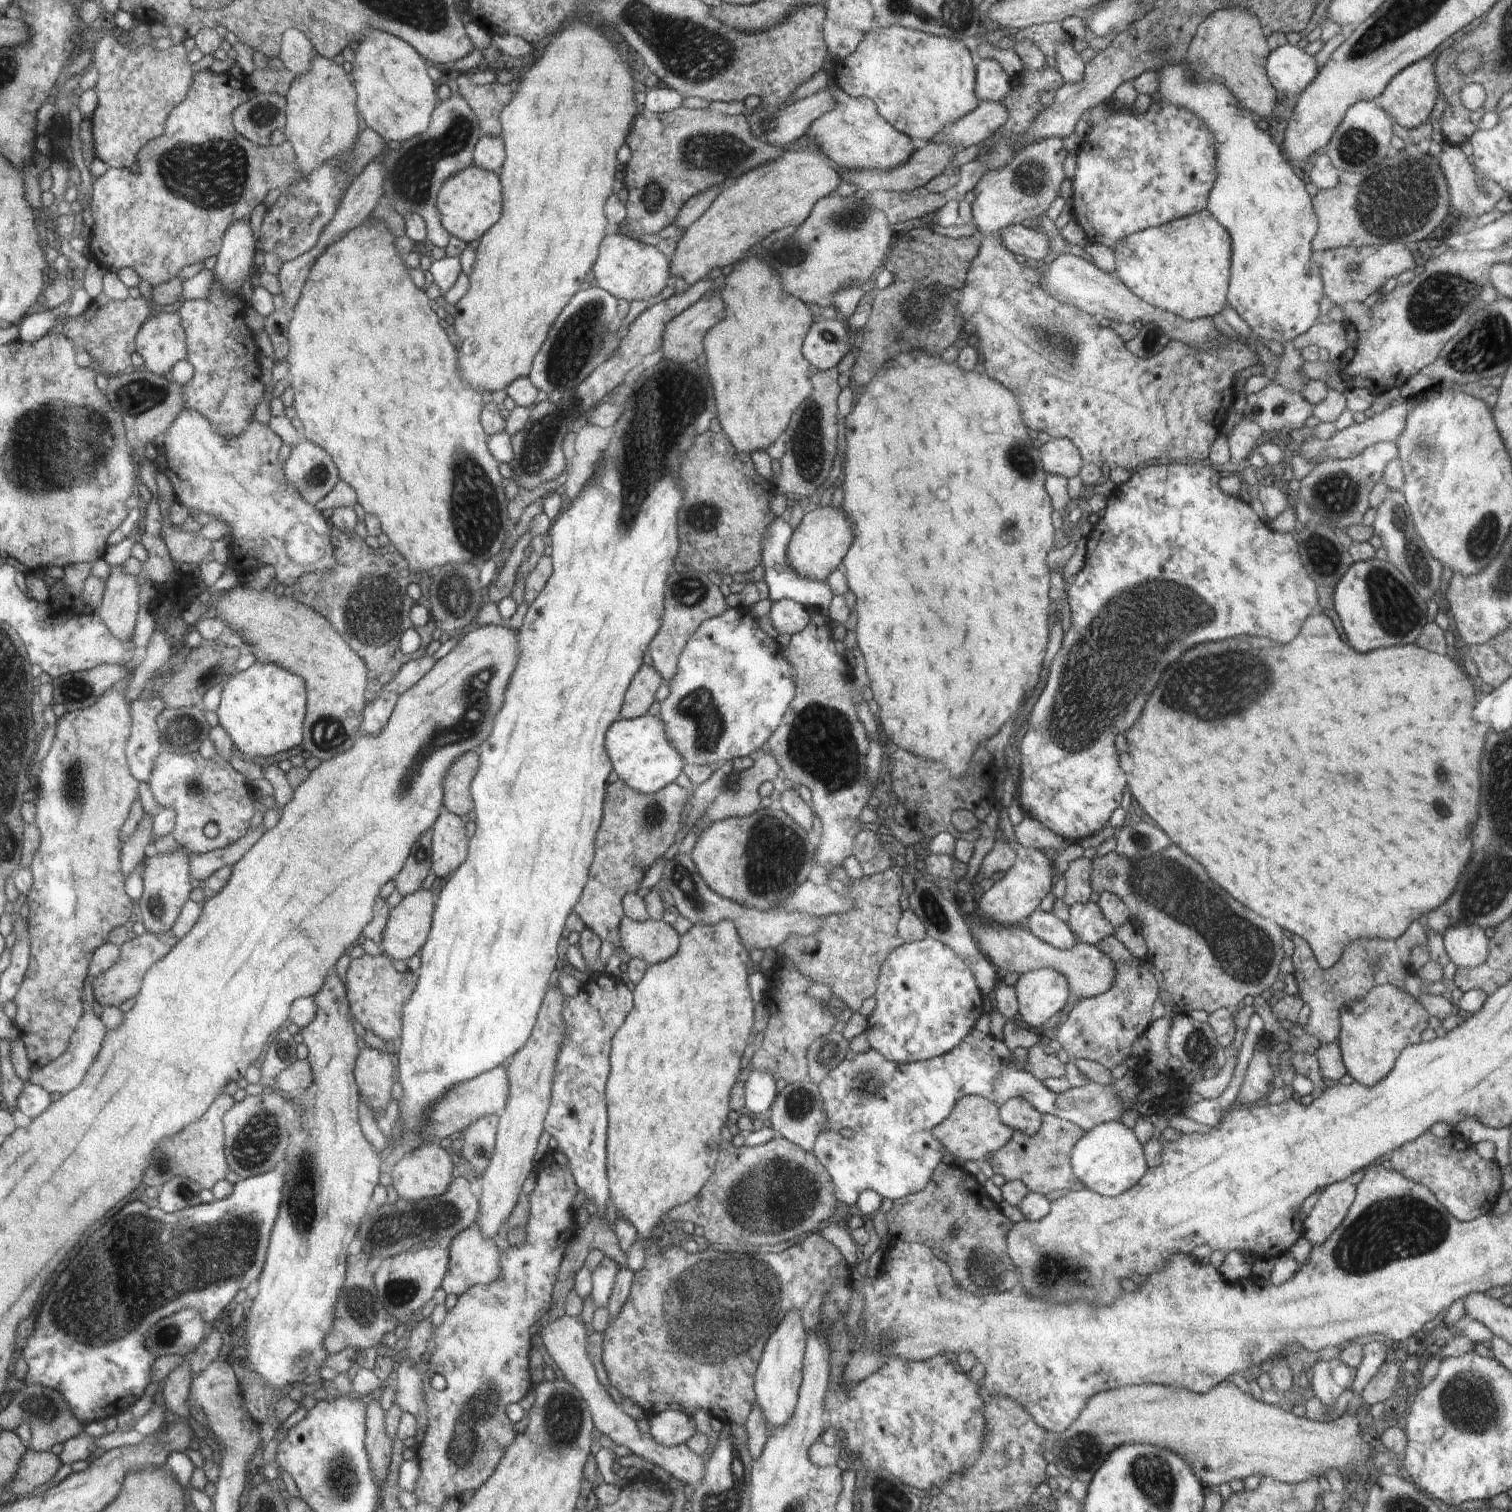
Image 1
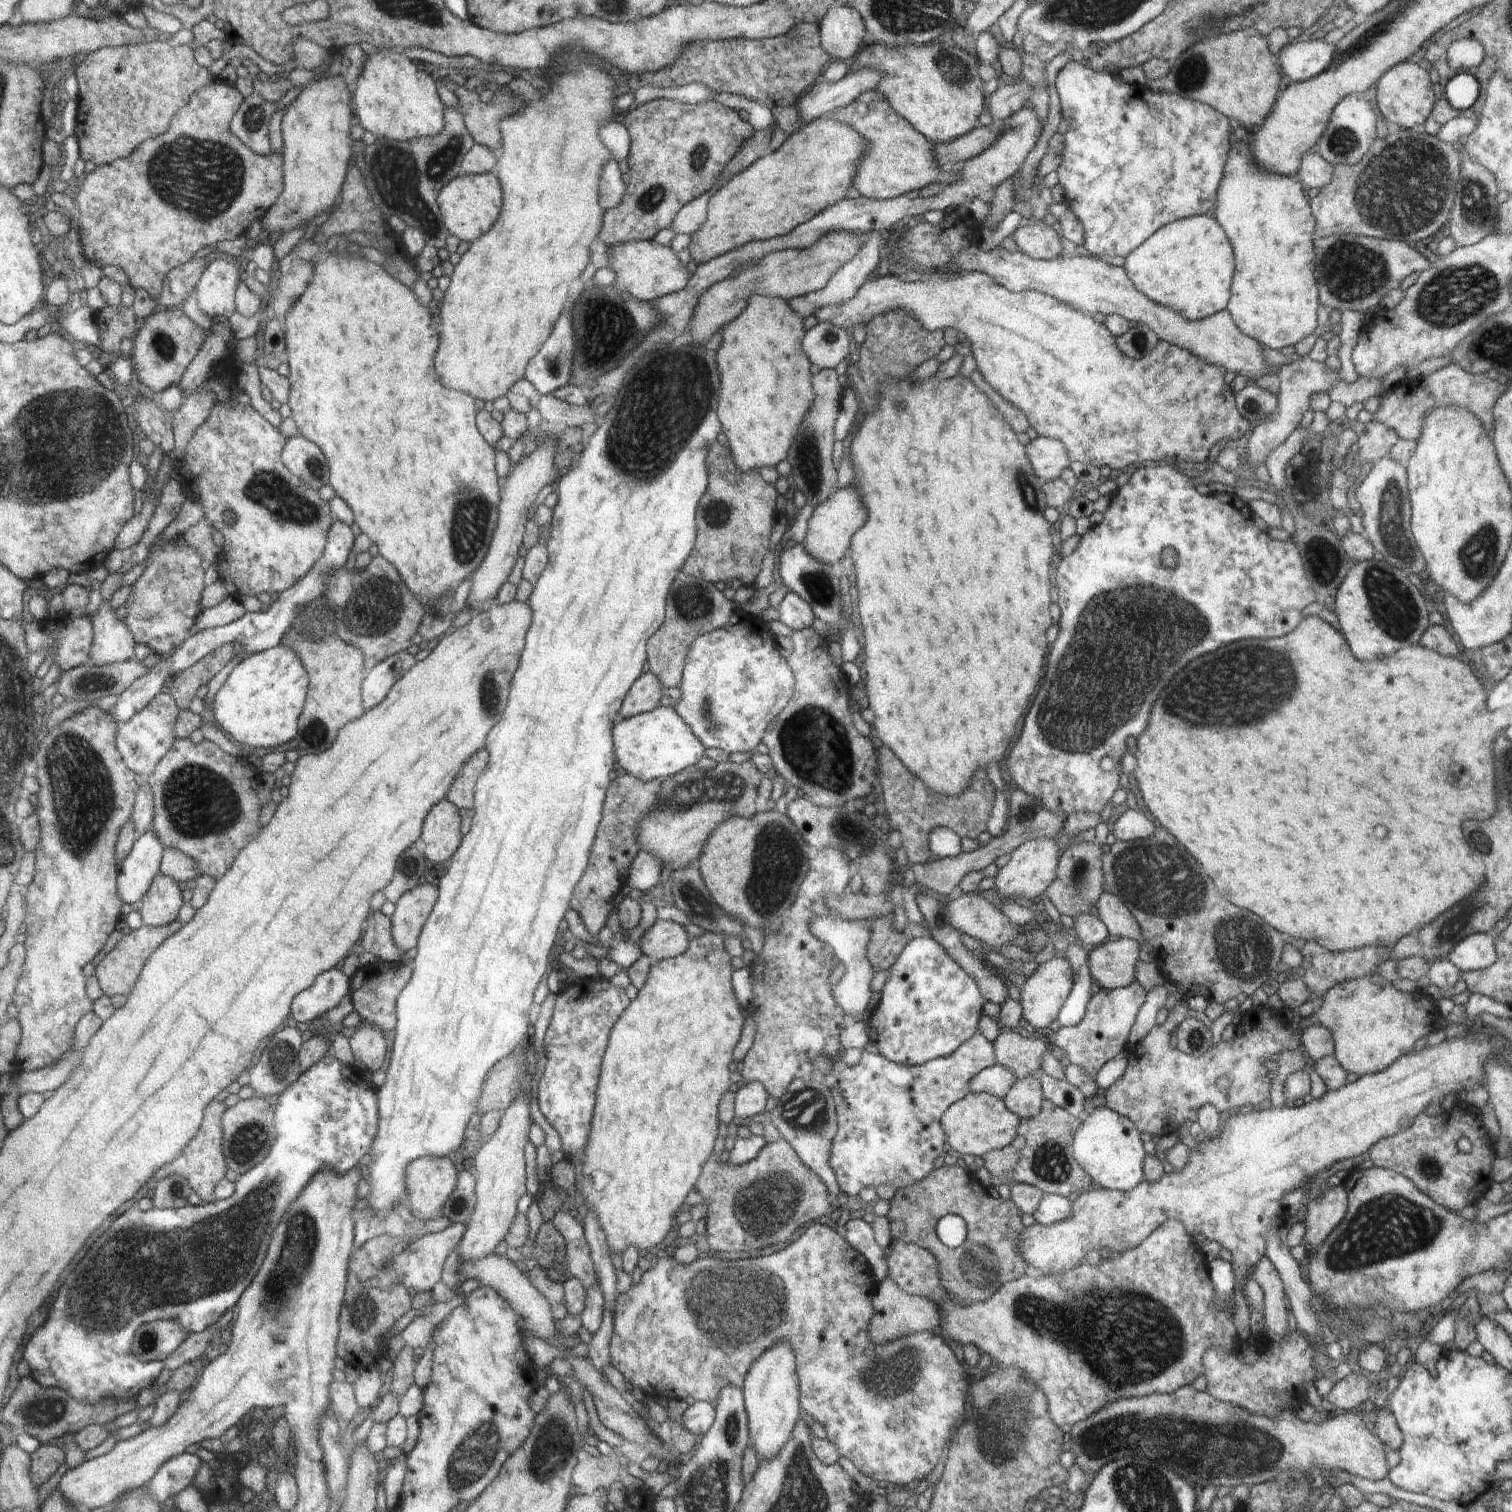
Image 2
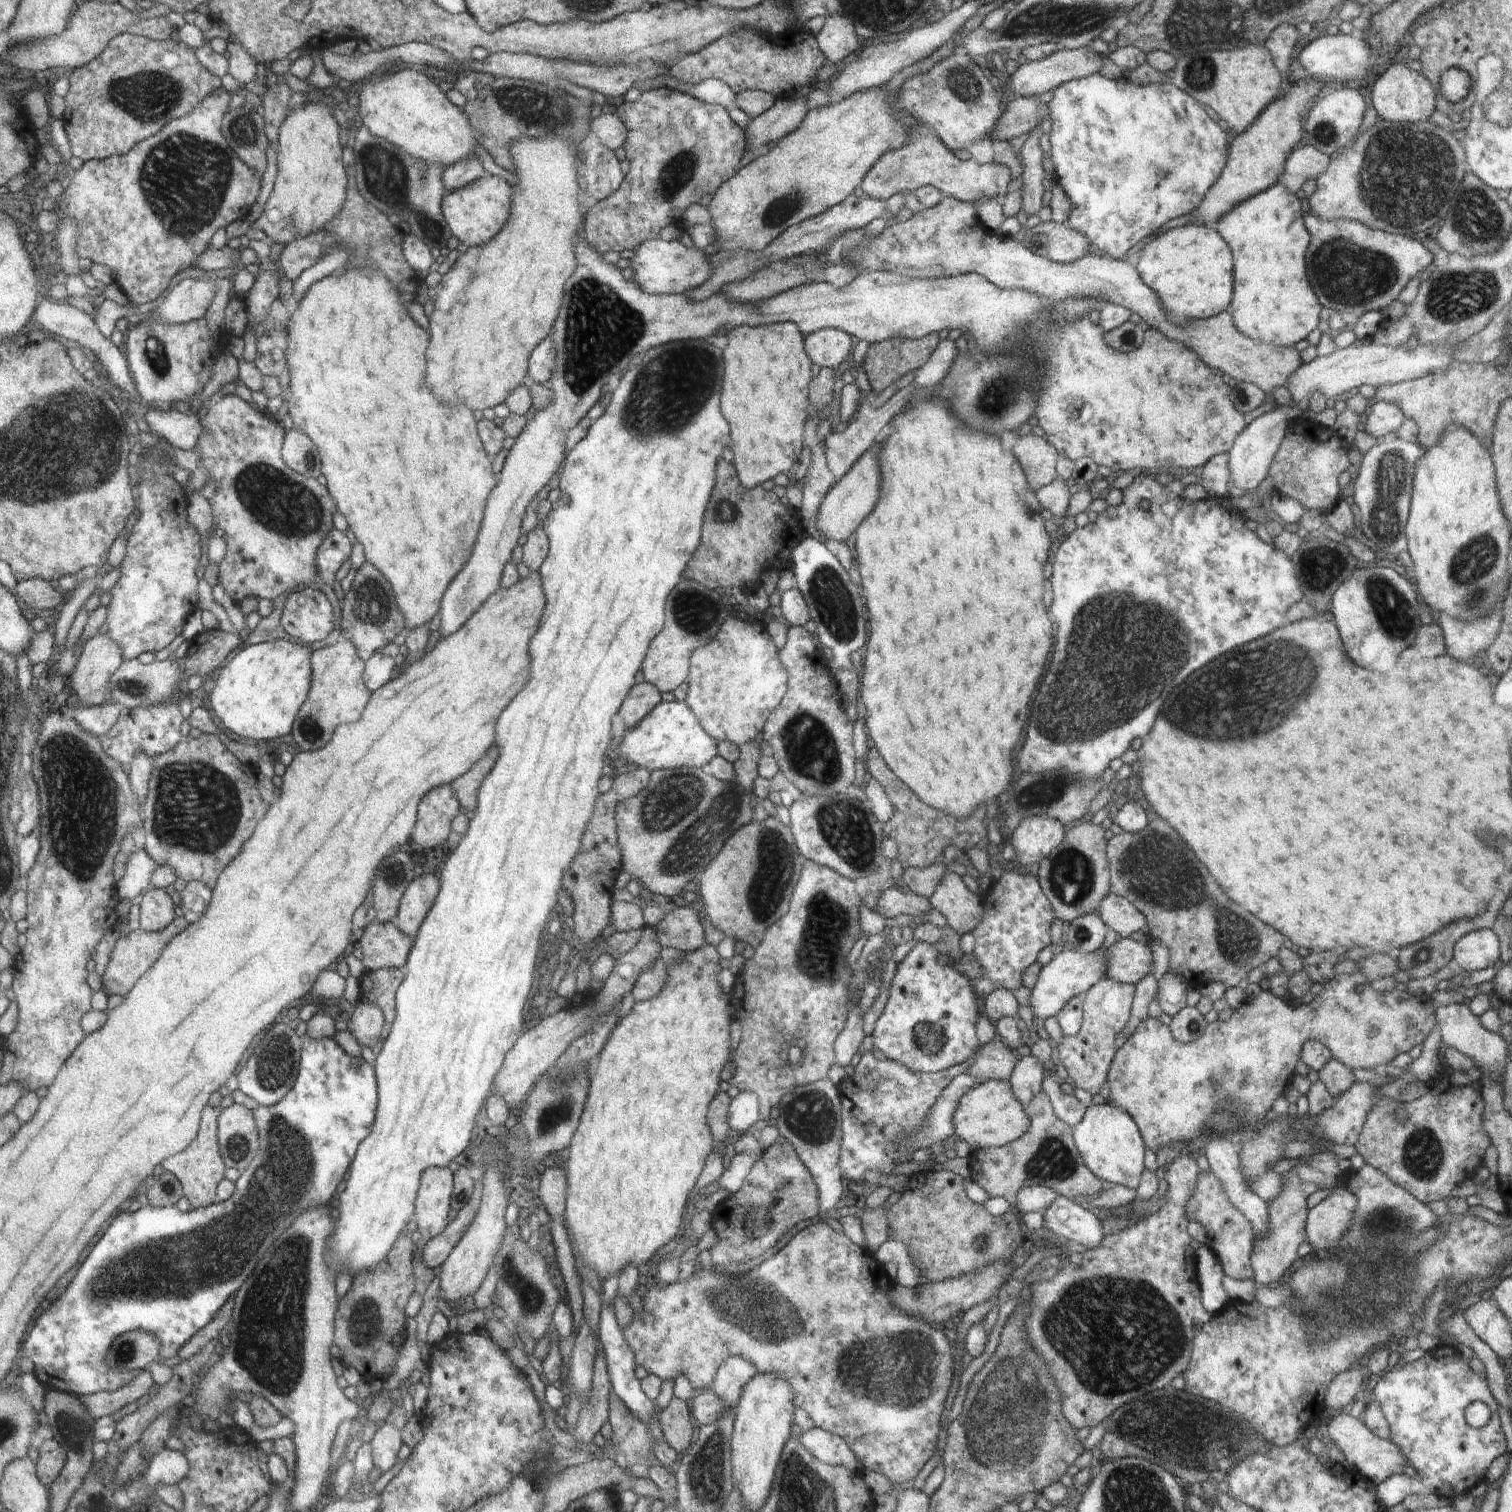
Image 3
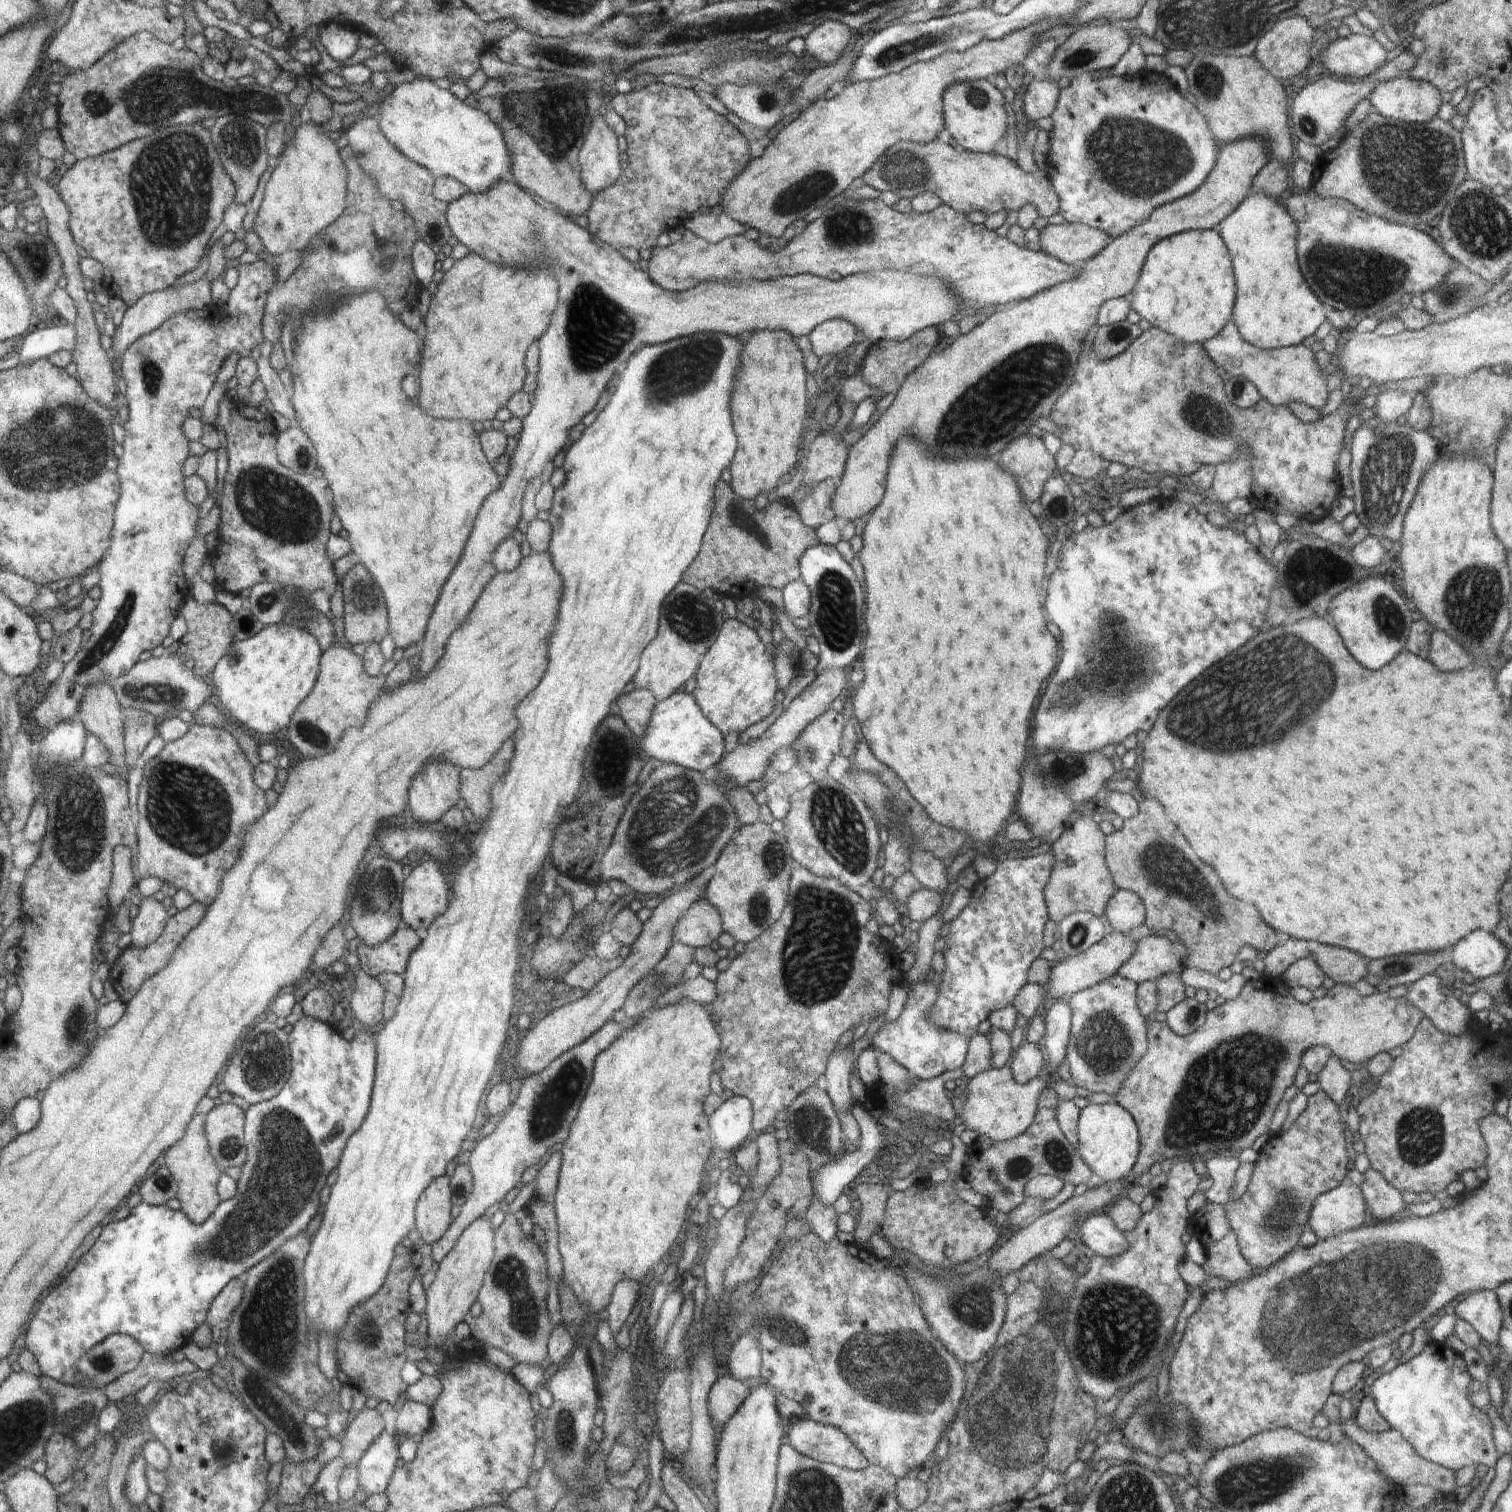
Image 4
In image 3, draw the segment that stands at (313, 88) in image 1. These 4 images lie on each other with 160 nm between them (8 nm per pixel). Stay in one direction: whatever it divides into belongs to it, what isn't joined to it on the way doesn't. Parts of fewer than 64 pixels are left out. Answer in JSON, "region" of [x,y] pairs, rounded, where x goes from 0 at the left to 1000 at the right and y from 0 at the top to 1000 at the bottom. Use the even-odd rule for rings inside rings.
{"region":[[[204,67],[192,72],[185,83],[181,124],[168,149],[182,159],[183,165],[214,150],[229,132],[229,114],[224,97],[224,82],[219,72],[217,68]]]}

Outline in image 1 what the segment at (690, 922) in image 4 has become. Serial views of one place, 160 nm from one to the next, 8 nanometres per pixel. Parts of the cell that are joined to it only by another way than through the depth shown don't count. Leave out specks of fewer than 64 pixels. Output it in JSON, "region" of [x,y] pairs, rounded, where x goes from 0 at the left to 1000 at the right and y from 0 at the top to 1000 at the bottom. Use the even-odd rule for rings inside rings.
{"region":[[[414,606],[411,611],[411,626],[415,632],[432,638],[439,636],[448,630],[450,624],[444,612],[431,608],[421,610]]]}

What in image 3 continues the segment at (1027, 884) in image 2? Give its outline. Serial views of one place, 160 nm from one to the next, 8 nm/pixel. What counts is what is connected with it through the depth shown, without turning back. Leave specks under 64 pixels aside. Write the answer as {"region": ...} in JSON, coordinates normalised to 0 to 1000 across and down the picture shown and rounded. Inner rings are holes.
{"region":[[[688,539],[677,541],[669,551],[669,558],[671,561],[671,566],[669,569],[681,577],[681,571],[687,571],[702,557],[702,546],[698,542]]]}

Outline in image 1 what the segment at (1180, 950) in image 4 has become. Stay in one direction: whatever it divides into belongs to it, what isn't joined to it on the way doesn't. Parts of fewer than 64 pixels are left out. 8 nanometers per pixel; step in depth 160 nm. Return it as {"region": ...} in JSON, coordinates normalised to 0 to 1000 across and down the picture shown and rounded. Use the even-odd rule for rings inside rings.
{"region":[[[643,606],[642,611],[647,626],[658,639],[661,648],[663,648],[667,643],[673,643],[675,645],[690,640],[698,641],[705,646],[708,657],[714,661],[728,658],[736,651],[737,637],[724,625],[713,623],[706,628],[700,628],[687,621],[678,612],[647,612]]]}

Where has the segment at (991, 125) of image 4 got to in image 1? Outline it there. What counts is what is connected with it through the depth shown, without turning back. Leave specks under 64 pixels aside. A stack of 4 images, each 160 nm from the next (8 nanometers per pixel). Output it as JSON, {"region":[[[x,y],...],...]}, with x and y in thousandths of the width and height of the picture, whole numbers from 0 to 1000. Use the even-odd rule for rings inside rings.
{"region":[[[579,17],[572,22],[572,26],[565,35],[558,40],[550,41],[550,43],[550,52],[554,58],[565,65],[577,65],[581,75],[604,93],[616,93],[631,80],[643,75],[647,69],[645,62],[646,45],[640,32],[634,26],[621,24],[597,17]]]}

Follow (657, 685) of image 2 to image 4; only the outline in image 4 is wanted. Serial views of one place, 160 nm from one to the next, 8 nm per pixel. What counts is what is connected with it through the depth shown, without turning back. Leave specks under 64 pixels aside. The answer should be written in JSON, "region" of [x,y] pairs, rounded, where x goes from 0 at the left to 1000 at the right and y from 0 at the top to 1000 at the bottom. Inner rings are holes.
{"region":[[[419,456],[409,461],[410,474],[413,475],[417,483],[419,483],[422,488],[425,489],[429,485],[435,464],[434,460],[427,456]]]}

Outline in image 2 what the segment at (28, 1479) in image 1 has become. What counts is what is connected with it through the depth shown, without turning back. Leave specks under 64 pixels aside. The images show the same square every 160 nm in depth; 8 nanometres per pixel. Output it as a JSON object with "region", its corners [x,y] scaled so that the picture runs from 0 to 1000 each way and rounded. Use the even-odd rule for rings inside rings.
{"region":[[[36,954],[28,955],[28,956],[21,962],[21,975],[22,983],[24,984],[30,981],[38,972],[40,970],[44,967],[44,960]]]}

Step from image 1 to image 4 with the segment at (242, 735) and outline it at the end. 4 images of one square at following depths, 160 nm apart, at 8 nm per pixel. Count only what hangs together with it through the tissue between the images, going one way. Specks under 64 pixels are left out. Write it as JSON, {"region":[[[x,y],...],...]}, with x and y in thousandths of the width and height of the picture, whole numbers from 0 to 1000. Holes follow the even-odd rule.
{"region":[[[190,409],[185,412],[180,412],[167,421],[156,424],[146,437],[144,438],[144,442],[140,446],[142,450],[142,463],[152,471],[153,476],[163,483],[166,484],[172,489],[183,489],[183,484],[185,484],[188,480],[190,480],[192,474],[196,468],[205,459],[205,456],[209,452],[212,440],[213,430],[210,429],[208,421],[198,413],[194,413]]]}

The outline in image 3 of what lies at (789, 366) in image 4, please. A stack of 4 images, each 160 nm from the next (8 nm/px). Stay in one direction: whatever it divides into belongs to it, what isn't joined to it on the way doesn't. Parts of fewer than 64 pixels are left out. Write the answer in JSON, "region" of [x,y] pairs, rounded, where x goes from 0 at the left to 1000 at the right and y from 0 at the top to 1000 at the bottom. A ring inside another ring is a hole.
{"region":[[[525,213],[488,215],[481,218],[481,223],[481,229],[479,230],[480,261],[478,261],[478,271],[480,271],[480,276],[483,276],[483,282],[485,282],[485,292],[483,292],[483,296],[485,299],[487,315],[493,323],[497,323],[513,313],[521,313],[521,310],[526,306],[529,296],[531,296],[532,280],[534,278],[534,254],[537,251],[536,243],[538,242],[532,233],[529,216]]]}

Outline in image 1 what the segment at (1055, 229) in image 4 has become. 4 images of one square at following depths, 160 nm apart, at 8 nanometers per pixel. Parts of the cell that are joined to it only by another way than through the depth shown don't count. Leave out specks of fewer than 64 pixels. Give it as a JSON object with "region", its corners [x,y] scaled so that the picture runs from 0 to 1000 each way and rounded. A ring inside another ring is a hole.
{"region":[[[668,149],[662,155],[662,160],[669,167],[679,169],[681,174],[689,172],[694,167],[694,160],[692,155],[685,153],[677,149]]]}

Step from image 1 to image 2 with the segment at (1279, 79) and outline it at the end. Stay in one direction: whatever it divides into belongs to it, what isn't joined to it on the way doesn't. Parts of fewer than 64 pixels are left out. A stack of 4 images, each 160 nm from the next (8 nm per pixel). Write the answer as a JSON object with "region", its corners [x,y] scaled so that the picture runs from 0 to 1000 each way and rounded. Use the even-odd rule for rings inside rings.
{"region":[[[874,26],[861,28],[853,26],[846,33],[845,44],[854,55],[862,54],[878,45],[882,32],[882,29],[878,29]]]}

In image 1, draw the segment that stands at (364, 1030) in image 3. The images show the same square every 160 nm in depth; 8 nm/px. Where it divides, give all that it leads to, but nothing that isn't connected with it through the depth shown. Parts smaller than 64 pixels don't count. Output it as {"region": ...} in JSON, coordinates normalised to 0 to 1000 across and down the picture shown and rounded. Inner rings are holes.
{"region":[[[244,692],[239,694],[234,712],[239,725],[248,737],[254,735],[258,729],[258,718],[261,716],[259,710],[261,705],[255,696]]]}

